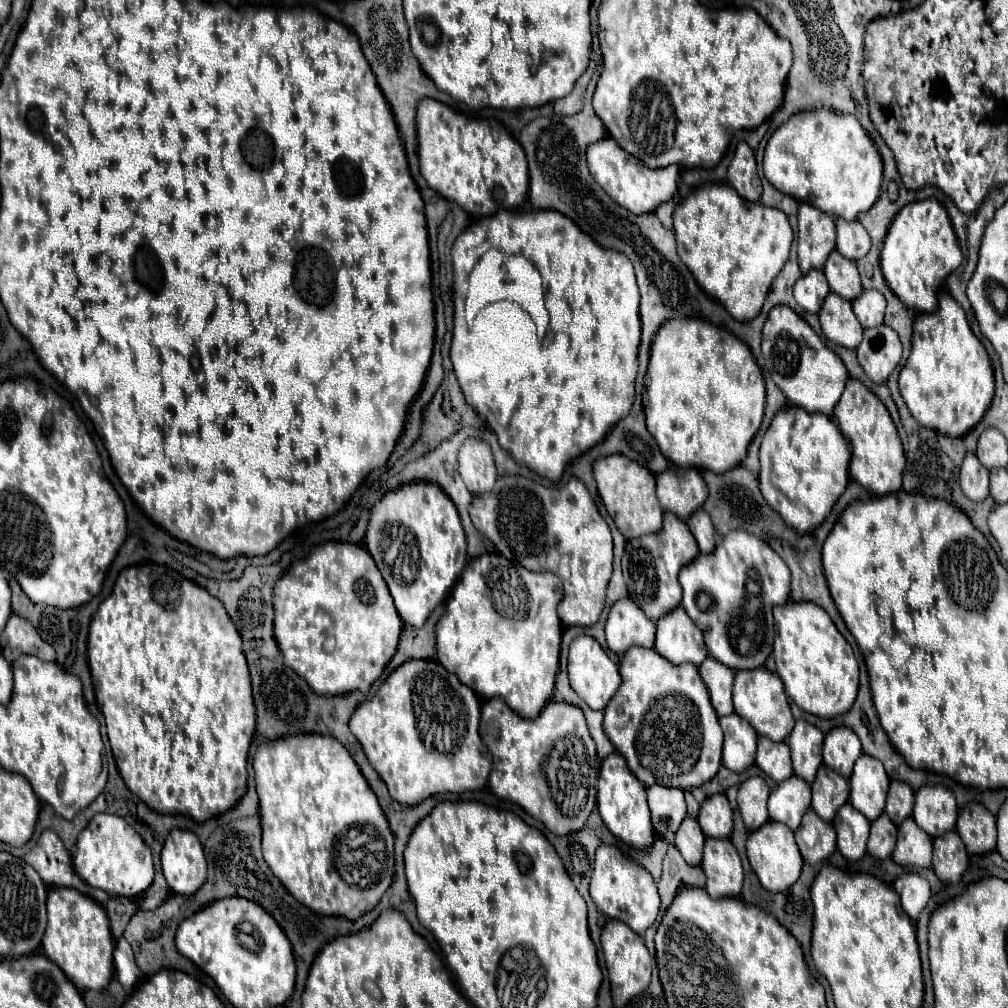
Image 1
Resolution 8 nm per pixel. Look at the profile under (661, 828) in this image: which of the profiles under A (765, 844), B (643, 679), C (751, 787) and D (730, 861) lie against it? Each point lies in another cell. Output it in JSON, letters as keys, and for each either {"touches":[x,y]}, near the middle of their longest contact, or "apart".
{"A":"apart","B":{"touches":[666,786]},"C":"apart","D":"apart"}

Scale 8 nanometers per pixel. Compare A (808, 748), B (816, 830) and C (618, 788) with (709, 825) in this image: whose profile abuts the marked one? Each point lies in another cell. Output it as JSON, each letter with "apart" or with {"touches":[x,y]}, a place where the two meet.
{"A":"apart","B":"apart","C":"apart"}

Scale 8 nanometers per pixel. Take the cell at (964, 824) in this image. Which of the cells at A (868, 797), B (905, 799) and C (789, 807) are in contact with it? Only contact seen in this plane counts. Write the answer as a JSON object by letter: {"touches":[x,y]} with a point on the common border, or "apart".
{"A":"apart","B":"apart","C":"apart"}

